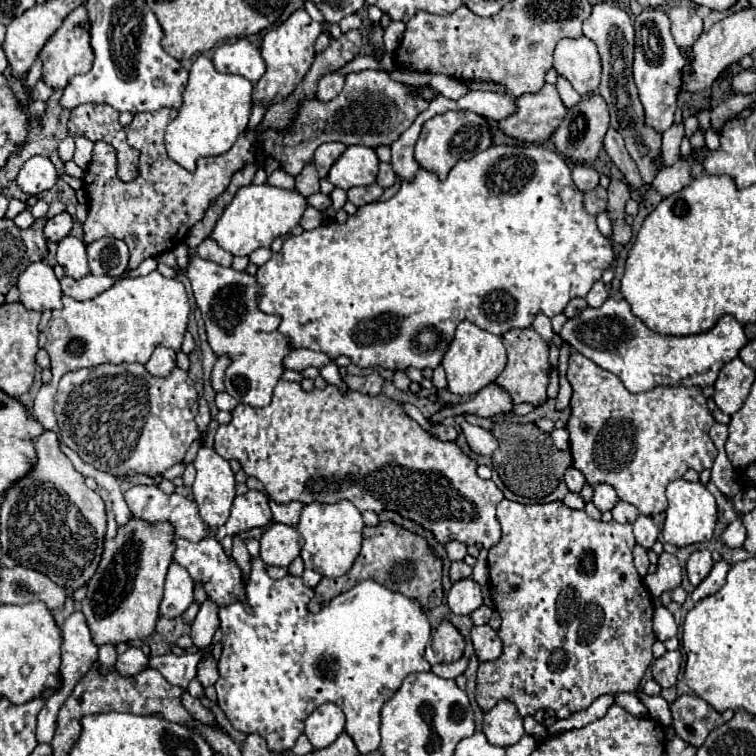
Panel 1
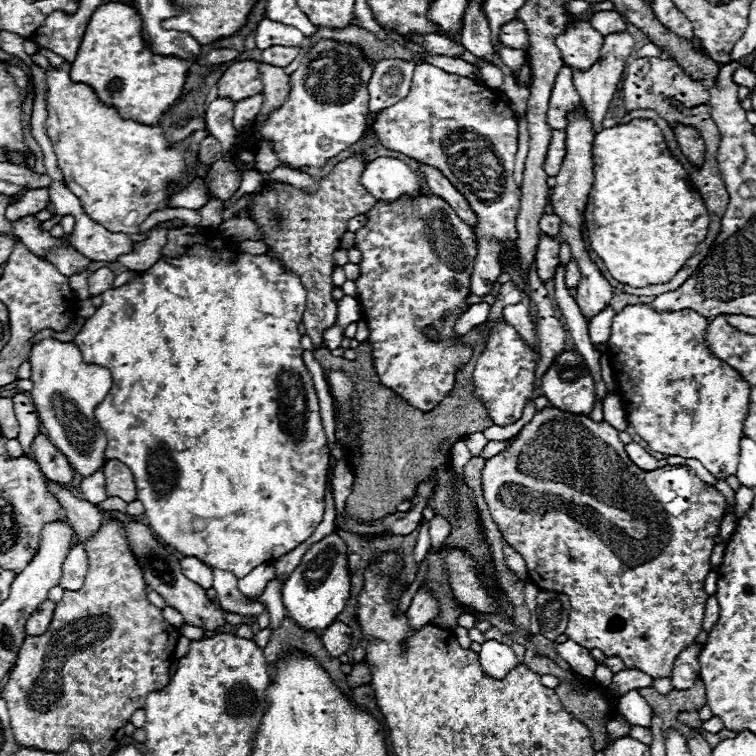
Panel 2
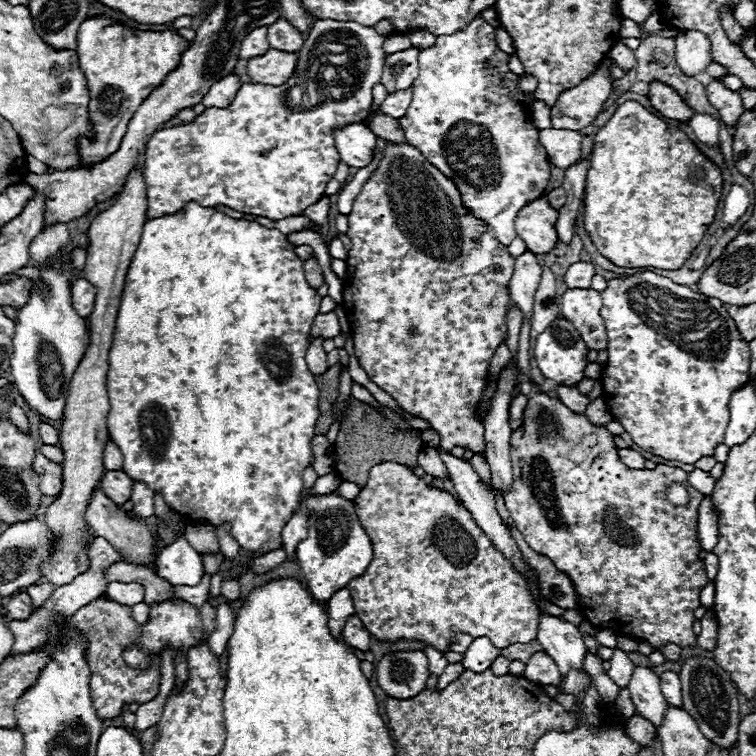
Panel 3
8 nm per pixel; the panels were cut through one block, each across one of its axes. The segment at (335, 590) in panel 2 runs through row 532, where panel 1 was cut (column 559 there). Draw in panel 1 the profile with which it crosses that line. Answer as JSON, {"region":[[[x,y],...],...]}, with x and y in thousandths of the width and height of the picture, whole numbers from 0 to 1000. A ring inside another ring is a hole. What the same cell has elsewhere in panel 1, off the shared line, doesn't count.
{"region":[[[804,394],[794,407],[772,407],[765,418],[751,421],[749,429],[743,431],[743,437],[738,439],[738,444],[746,452],[751,452],[762,466],[767,466],[770,471],[783,476],[788,484],[794,484],[796,489],[804,489],[804,492],[815,495],[833,519],[857,519],[876,505],[886,505],[892,511],[926,511],[926,513],[942,511],[944,503],[950,500],[952,487],[960,479],[971,476],[976,471],[976,463],[989,452],[987,444],[984,444],[981,429],[976,429],[971,423],[971,418],[952,418],[952,423],[947,426],[944,434],[939,434],[934,439],[926,439],[926,442],[876,444],[876,442],[854,434],[833,413],[828,397],[810,397],[810,394]]]}

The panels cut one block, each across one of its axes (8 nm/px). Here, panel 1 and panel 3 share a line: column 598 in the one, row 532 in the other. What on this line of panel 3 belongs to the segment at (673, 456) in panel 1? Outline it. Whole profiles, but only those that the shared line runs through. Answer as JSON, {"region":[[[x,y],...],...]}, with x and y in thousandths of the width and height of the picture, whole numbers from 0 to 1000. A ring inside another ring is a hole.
{"region":[[[505,611],[492,616],[489,622],[489,632],[487,640],[481,643],[481,648],[468,659],[471,667],[471,677],[476,685],[476,693],[481,693],[481,701],[487,704],[489,714],[492,714],[492,725],[495,725],[495,738],[489,743],[489,749],[484,751],[481,759],[471,762],[468,767],[460,770],[460,780],[468,791],[468,802],[471,802],[471,812],[476,815],[476,820],[481,823],[484,833],[497,844],[497,847],[511,847],[511,849],[526,849],[526,847],[542,847],[542,849],[558,849],[563,854],[574,854],[577,860],[582,860],[585,865],[593,862],[598,847],[603,844],[603,839],[622,839],[624,844],[635,844],[643,841],[656,857],[669,857],[675,852],[683,849],[693,849],[698,852],[701,847],[709,844],[709,831],[712,831],[712,815],[709,815],[709,802],[704,796],[704,788],[698,783],[696,770],[685,762],[685,757],[677,754],[677,746],[672,746],[672,741],[667,741],[667,735],[651,722],[651,717],[646,714],[646,709],[638,704],[638,698],[624,688],[622,677],[593,651],[585,651],[579,646],[566,643],[558,632],[553,632],[540,616],[524,614],[524,611]]]}

